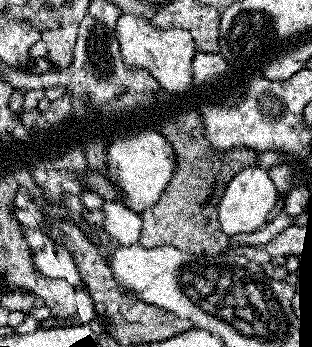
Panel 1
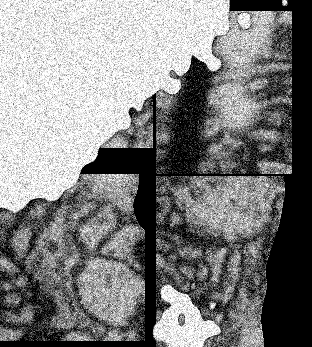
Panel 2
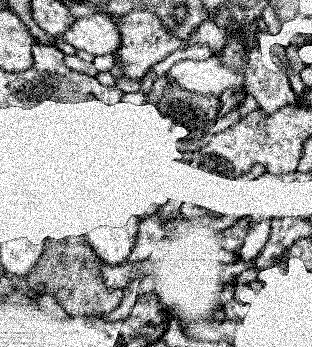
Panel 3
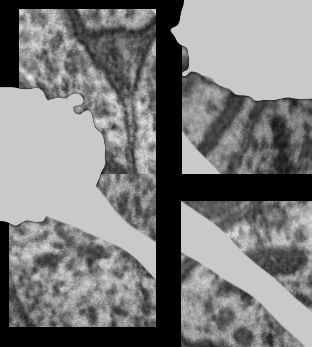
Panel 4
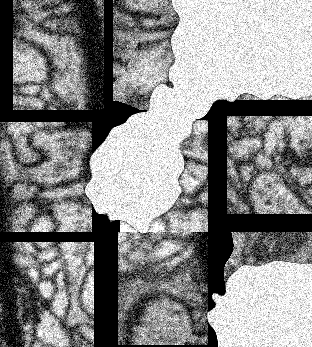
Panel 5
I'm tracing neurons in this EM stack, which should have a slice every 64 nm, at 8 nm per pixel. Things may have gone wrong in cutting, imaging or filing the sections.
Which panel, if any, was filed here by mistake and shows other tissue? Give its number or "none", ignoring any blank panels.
4

